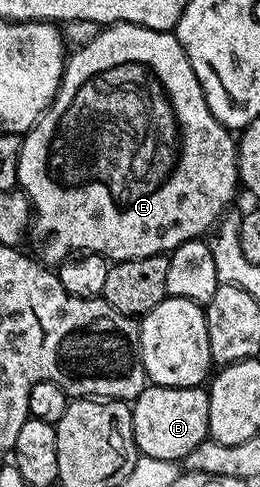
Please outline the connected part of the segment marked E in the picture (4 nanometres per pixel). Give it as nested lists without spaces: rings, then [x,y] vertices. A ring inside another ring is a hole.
[[[114,23],[105,26],[98,37],[90,41],[90,45],[77,47],[67,56],[64,76],[54,101],[42,113],[40,120],[26,132],[20,144],[18,187],[28,198],[34,227],[40,231],[53,231],[66,246],[73,247],[73,252],[102,255],[117,263],[170,253],[186,241],[207,236],[216,227],[224,213],[233,206],[236,187],[238,191],[241,186],[236,160],[238,143],[233,132],[223,127],[214,113],[210,113],[202,85],[198,85],[198,77],[194,77],[194,69],[188,58],[182,53],[176,53],[179,51],[180,43],[172,31],[155,31],[133,23]]]

